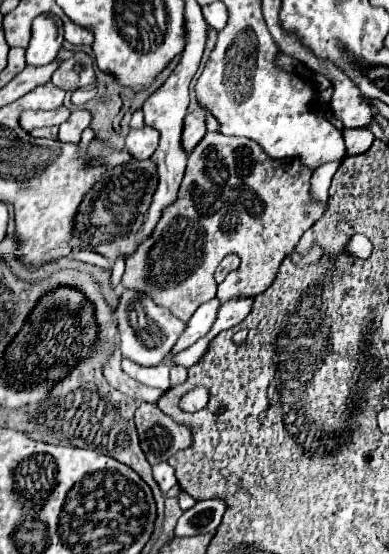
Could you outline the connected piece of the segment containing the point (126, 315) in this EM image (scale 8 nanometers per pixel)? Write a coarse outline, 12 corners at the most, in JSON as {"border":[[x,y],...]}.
{"border":[[125,290],[117,306],[123,358],[165,362],[185,328],[151,298]]}

